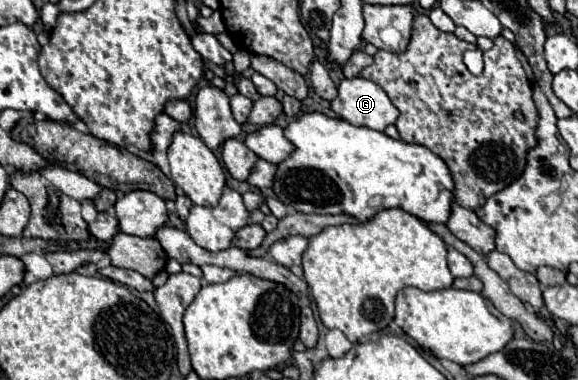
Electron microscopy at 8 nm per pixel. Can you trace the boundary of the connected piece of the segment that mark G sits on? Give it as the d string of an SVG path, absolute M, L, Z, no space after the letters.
M351 78L351 80L343 80L339 84L339 94L337 98L331 100L331 110L347 120L349 124L353 126L365 126L365 128L371 128L371 130L385 130L385 126L389 124L395 124L397 116L399 116L399 110L393 106L393 102L387 98L387 94L383 92L381 86L377 86L375 82L367 80L367 78Z

